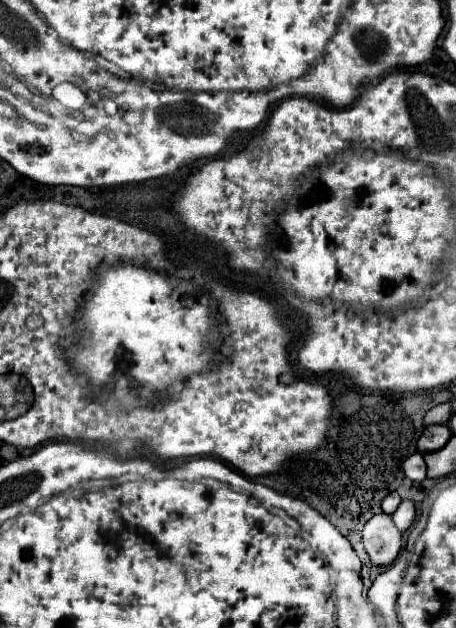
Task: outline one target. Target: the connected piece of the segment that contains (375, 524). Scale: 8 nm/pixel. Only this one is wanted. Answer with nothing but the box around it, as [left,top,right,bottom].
[362,514,402,566]

